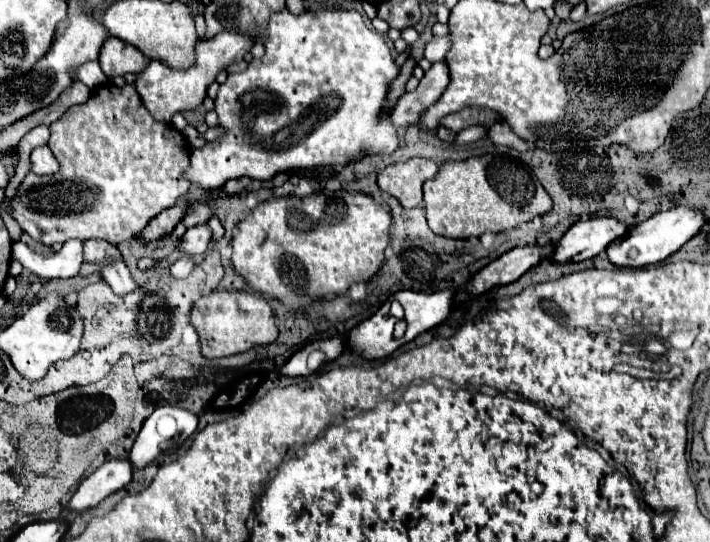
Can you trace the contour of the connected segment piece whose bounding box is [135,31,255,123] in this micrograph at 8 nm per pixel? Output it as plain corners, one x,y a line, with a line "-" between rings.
227,31
227,33
215,35
213,39
205,39
197,43
195,47
197,63
191,69
169,69
161,61
151,61
141,73
137,73
137,79
135,79
135,89
141,97
141,103
157,121
163,121
163,123
169,123
177,111
197,109
207,95
207,87
215,81
219,71
227,69
233,63
239,63
253,43
255,39
249,35

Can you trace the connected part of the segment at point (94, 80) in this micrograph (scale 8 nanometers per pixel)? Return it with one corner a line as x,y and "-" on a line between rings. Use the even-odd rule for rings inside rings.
93,61
93,63
85,63
81,65
79,69
73,69
73,81
81,81
85,83
89,89
97,89
99,85
103,85
107,81
105,73
101,71
99,63

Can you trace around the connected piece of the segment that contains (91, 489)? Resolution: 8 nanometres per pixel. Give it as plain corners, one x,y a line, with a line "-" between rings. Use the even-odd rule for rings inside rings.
127,459
105,461
95,473
81,481
79,489
69,501
69,509
83,513
97,507
111,493
123,489
131,481
131,465

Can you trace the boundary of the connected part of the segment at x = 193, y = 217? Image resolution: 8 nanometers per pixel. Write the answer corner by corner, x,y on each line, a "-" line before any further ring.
195,203
195,205
191,205
191,207
187,209
187,215
185,215
183,223
185,223
187,227
203,225
203,223
207,223
213,215
215,215
215,209
213,209
213,207
209,207
207,203

